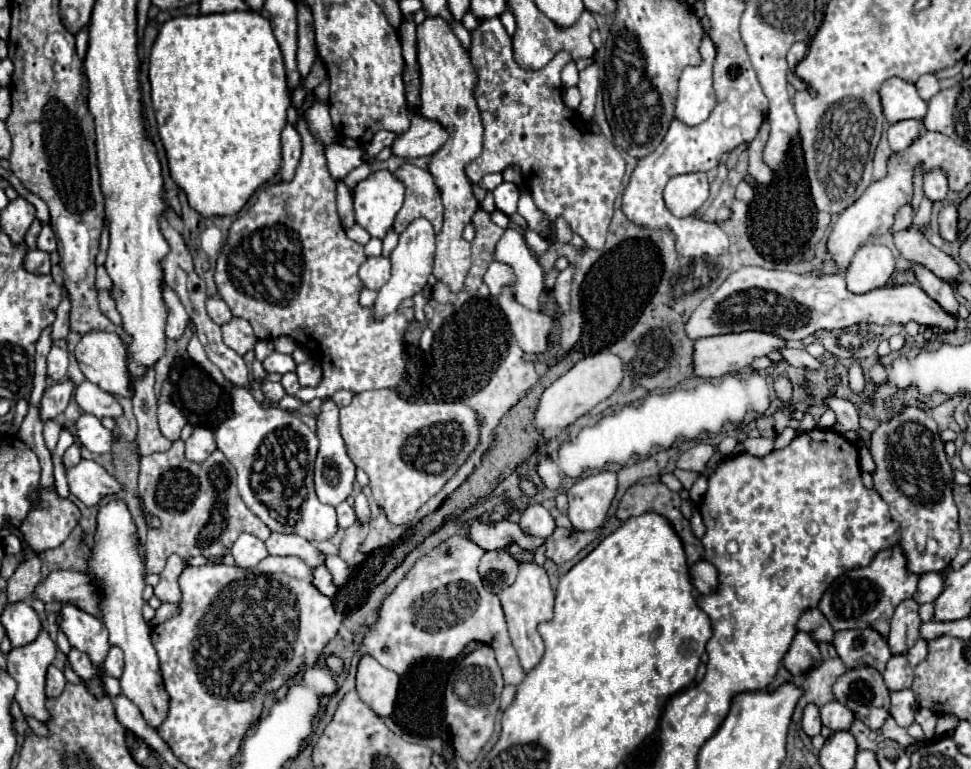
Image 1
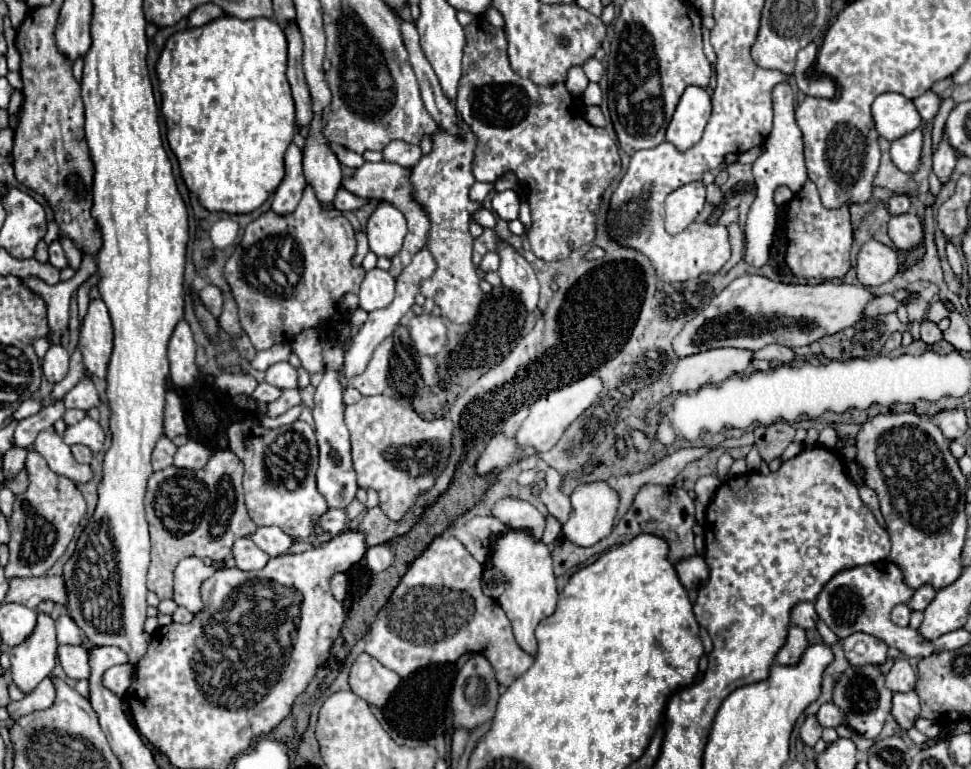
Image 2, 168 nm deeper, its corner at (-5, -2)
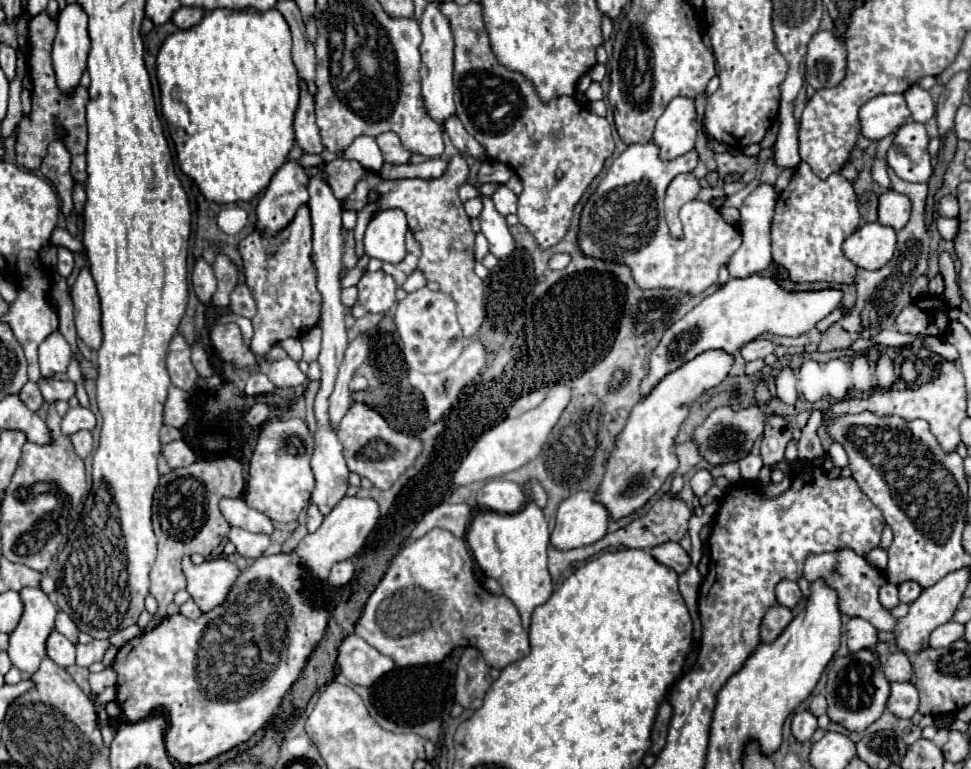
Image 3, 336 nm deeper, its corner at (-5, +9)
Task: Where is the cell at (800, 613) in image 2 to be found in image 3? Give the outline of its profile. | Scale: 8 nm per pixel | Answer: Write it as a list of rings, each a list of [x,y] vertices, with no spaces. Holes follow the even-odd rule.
[[[779,581],[777,587],[775,587],[775,597],[777,597],[777,603],[779,605],[785,605],[785,607],[795,607],[801,599],[801,591],[797,587],[795,581]]]

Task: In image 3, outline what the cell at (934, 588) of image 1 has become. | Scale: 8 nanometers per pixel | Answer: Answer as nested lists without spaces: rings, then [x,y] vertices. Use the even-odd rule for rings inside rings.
[[[905,581],[905,583],[899,585],[899,601],[909,605],[909,603],[913,603],[921,595],[921,591],[923,589],[915,581]]]

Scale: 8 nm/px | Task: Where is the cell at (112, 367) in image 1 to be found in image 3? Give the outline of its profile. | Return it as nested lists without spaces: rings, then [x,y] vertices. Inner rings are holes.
[[[87,267],[79,271],[79,277],[71,287],[71,297],[75,303],[77,335],[91,349],[99,349],[101,347],[101,305],[99,305],[95,281]]]

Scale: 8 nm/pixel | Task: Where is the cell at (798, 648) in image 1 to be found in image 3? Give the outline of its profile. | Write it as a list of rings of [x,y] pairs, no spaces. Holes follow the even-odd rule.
[[[783,605],[769,607],[761,621],[761,641],[771,643],[773,639],[777,639],[777,635],[789,625],[791,619],[793,619],[793,615],[787,607],[783,607]]]

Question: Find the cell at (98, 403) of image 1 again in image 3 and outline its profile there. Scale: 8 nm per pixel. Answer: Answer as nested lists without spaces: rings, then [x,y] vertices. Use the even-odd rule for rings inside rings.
[[[41,377],[37,381],[37,385],[39,385],[41,395],[47,403],[53,403],[59,399],[69,401],[75,395],[75,383],[71,383],[71,381],[55,381],[55,379],[43,379]]]

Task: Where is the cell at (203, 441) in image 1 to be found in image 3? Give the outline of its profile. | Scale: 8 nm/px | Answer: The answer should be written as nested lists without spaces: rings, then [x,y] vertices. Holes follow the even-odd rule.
[[[171,441],[163,445],[163,457],[171,469],[189,467],[195,461],[195,453],[185,445],[185,441]]]

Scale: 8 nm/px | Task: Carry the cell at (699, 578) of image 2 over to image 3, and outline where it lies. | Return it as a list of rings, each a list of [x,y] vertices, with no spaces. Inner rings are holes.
[[[667,541],[665,545],[657,545],[657,547],[653,547],[651,549],[651,555],[657,559],[657,561],[661,561],[663,565],[669,565],[673,571],[677,571],[677,573],[683,573],[687,567],[689,567],[689,563],[691,563],[691,559],[689,559],[689,555],[683,551],[683,547],[679,545],[679,543],[673,543],[673,541]]]

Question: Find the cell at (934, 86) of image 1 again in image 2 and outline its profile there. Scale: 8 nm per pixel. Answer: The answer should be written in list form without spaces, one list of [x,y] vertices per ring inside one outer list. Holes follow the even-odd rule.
[[[933,90],[921,94],[921,96],[919,96],[917,100],[913,100],[913,102],[915,102],[915,106],[917,106],[917,110],[919,110],[919,114],[921,114],[921,118],[923,118],[925,122],[927,122],[927,120],[933,120],[933,116],[937,114],[939,104],[941,104],[939,94],[935,94]]]

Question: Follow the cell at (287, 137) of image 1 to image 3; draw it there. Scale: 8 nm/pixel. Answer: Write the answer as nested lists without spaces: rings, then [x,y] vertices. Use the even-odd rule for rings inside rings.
[[[287,161],[271,179],[257,205],[255,229],[263,237],[273,237],[293,221],[297,209],[309,203],[309,179],[297,161]]]

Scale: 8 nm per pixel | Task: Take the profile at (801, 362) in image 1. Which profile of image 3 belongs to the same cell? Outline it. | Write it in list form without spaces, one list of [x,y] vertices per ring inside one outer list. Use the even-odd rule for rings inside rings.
[[[751,341],[741,349],[741,357],[745,361],[755,361],[755,359],[765,359],[773,351],[775,351],[775,345],[769,341]]]

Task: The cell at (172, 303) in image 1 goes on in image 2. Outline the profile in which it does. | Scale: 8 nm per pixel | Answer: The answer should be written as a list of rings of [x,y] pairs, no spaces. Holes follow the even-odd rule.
[[[181,320],[173,330],[169,340],[169,362],[173,384],[191,386],[199,378],[195,366],[195,342],[187,320]]]

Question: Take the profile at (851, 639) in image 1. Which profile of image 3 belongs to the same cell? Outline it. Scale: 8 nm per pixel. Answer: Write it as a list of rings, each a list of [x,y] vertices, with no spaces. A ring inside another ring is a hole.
[[[853,617],[847,623],[847,637],[849,637],[847,641],[849,651],[855,653],[861,649],[871,649],[877,643],[877,629],[869,621],[861,617]]]

